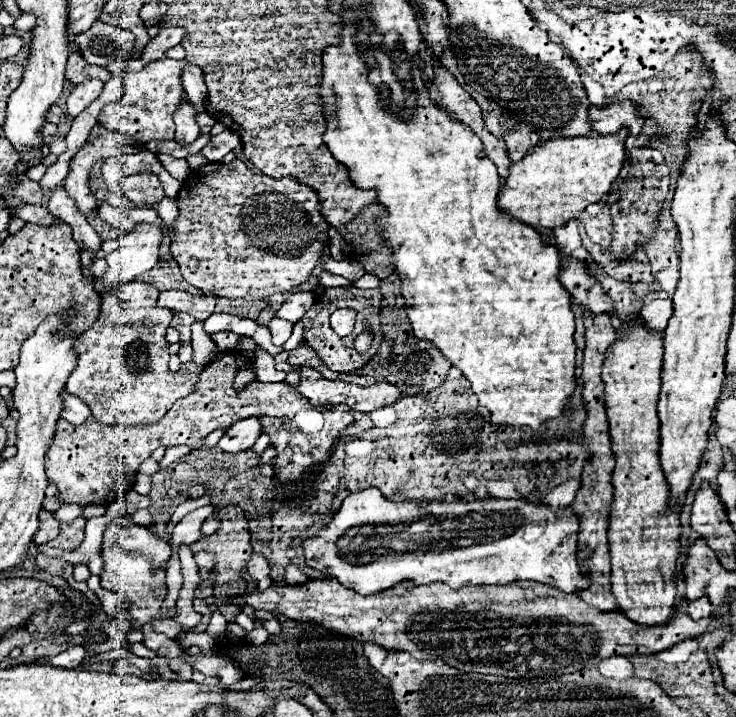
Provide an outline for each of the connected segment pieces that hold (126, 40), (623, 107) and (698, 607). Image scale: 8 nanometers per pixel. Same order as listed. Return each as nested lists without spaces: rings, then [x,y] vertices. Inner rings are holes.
[[[94,21],[94,25],[76,37],[76,45],[88,63],[108,67],[116,59],[134,57],[136,37],[132,31],[112,23]]]
[[[622,101],[622,103],[612,103],[606,107],[590,107],[590,121],[592,129],[602,135],[616,133],[618,129],[628,129],[630,135],[640,135],[646,117],[640,115],[640,107],[634,105],[632,101]]]
[[[700,597],[700,599],[696,599],[696,601],[688,601],[686,611],[688,611],[688,615],[690,615],[692,619],[702,619],[702,617],[714,615],[714,607],[712,607],[712,603],[710,603],[706,597]]]

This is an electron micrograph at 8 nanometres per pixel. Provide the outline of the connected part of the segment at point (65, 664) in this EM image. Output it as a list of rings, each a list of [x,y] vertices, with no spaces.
[[[75,645],[54,657],[39,658],[38,660],[36,660],[36,663],[40,665],[49,663],[56,667],[73,669],[80,665],[84,656],[84,647],[80,645]]]

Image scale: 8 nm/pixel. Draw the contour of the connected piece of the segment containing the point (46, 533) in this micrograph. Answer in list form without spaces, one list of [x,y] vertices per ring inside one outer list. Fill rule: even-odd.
[[[42,509],[40,511],[40,529],[36,531],[36,537],[34,537],[34,543],[36,545],[44,545],[48,543],[50,539],[54,539],[58,535],[58,519],[54,517],[52,511],[46,511]]]

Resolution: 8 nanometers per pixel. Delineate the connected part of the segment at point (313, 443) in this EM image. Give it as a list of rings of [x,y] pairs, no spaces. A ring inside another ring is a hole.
[[[226,351],[222,355],[218,355],[214,361],[210,361],[202,373],[200,373],[200,381],[196,385],[196,389],[184,397],[178,399],[172,409],[158,421],[152,425],[102,425],[98,421],[94,421],[94,417],[90,417],[84,425],[72,425],[64,419],[60,419],[56,423],[56,437],[52,439],[52,445],[46,453],[46,475],[48,481],[54,481],[58,485],[58,495],[64,503],[78,503],[78,505],[104,505],[108,507],[110,503],[114,503],[116,499],[124,497],[118,495],[122,491],[128,491],[130,485],[134,483],[138,465],[152,455],[152,451],[160,445],[172,447],[172,445],[188,445],[192,449],[198,449],[200,439],[206,437],[208,433],[220,427],[230,427],[240,419],[246,417],[258,417],[262,423],[262,431],[270,437],[270,447],[276,449],[276,457],[274,457],[274,471],[276,471],[276,481],[278,481],[278,489],[284,493],[286,499],[296,499],[300,497],[300,493],[306,489],[306,485],[312,483],[312,475],[314,469],[320,463],[326,463],[332,455],[334,443],[340,437],[340,433],[354,423],[352,417],[352,409],[348,409],[348,405],[322,405],[322,407],[312,407],[310,401],[306,401],[306,397],[302,397],[292,385],[288,385],[286,381],[282,383],[262,383],[258,379],[250,381],[246,387],[242,387],[240,391],[234,389],[234,379],[242,369],[250,367],[250,359],[240,353],[240,351]]]

